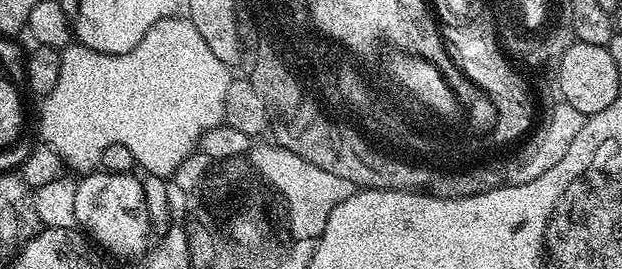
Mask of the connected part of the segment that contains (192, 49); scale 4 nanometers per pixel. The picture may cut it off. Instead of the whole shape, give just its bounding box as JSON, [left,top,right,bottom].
[38,17,231,177]

